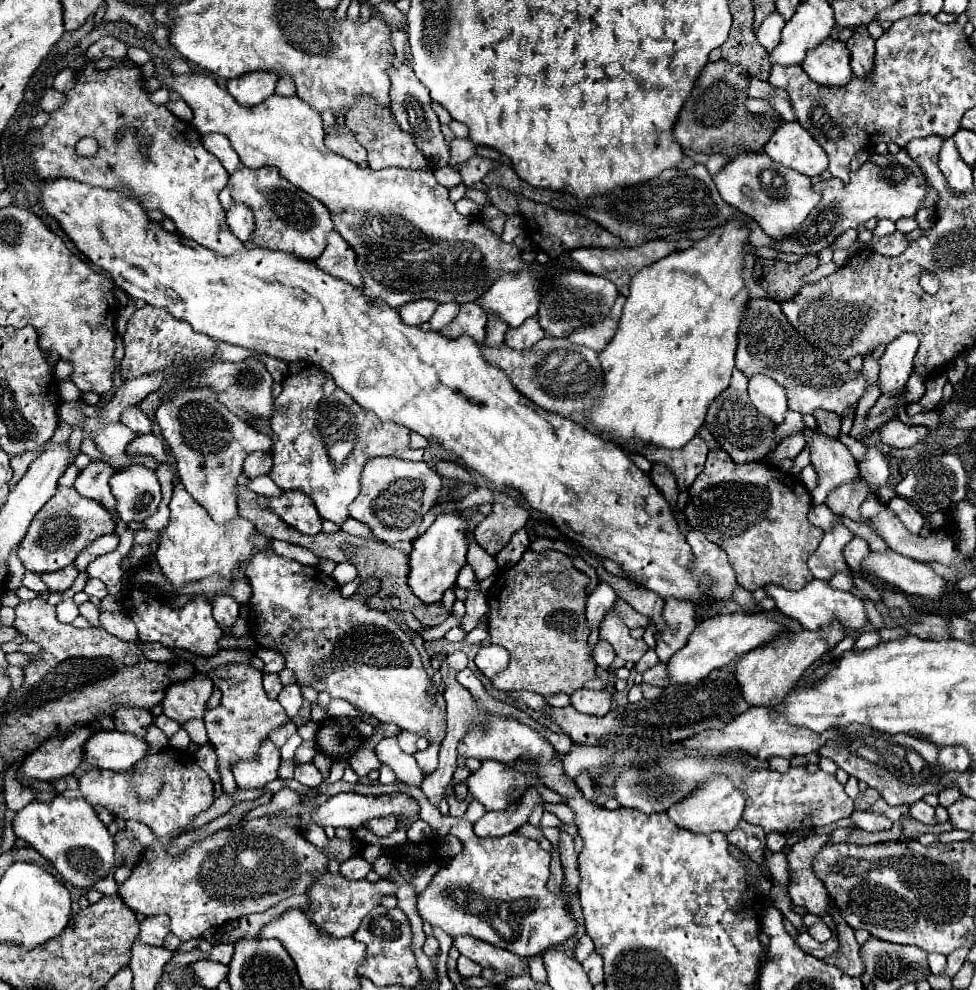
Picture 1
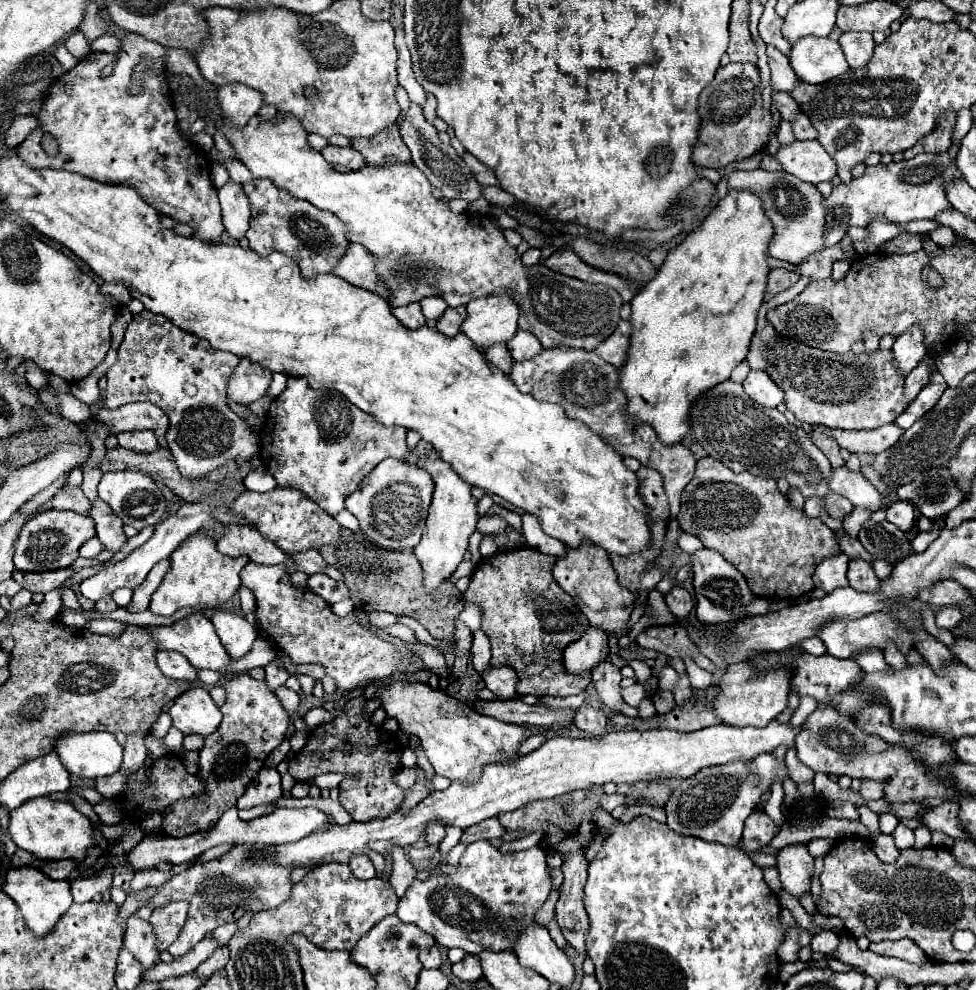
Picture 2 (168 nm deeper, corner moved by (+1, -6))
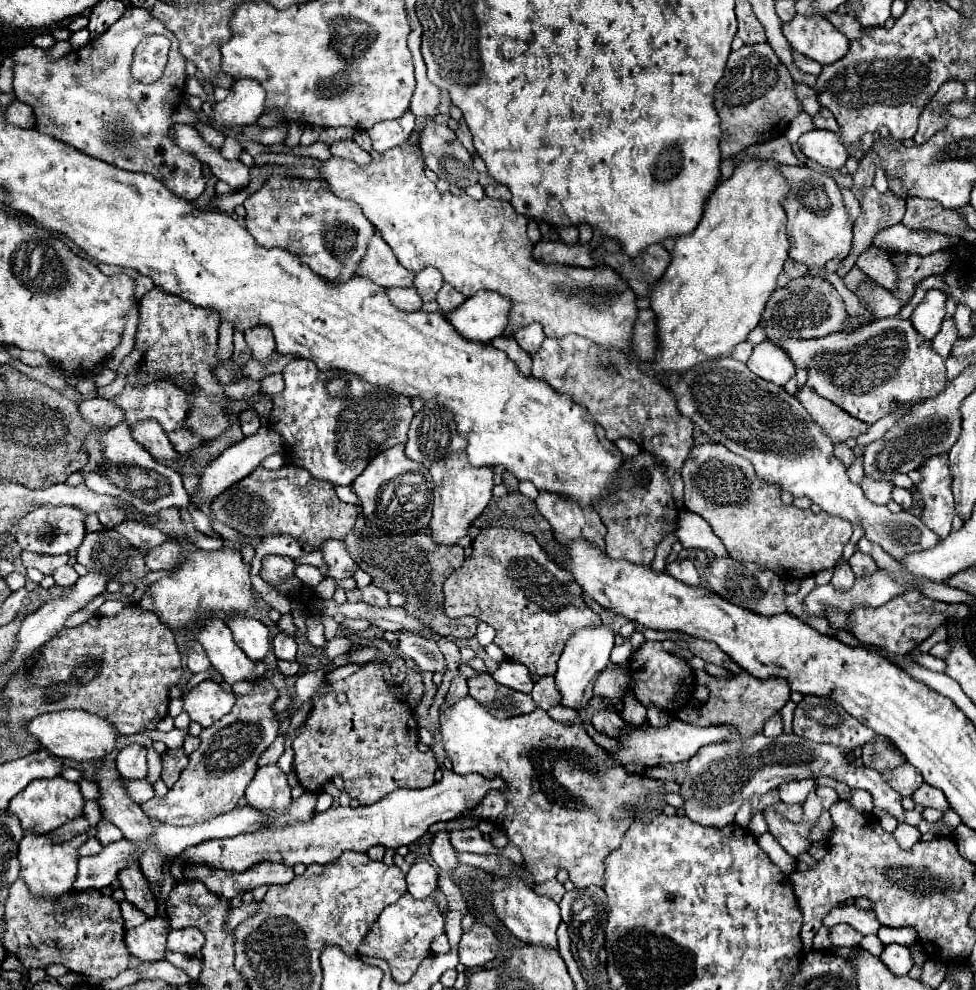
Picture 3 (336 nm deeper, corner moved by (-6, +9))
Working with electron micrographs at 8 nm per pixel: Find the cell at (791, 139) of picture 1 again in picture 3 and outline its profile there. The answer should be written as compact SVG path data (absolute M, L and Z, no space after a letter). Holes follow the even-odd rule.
M813 129L803 133L797 143L809 161L815 161L827 169L841 169L847 161L847 151L833 131Z

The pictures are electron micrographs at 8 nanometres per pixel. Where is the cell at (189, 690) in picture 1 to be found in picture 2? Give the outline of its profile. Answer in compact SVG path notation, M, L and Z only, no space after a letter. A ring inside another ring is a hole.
M192 688L184 692L174 700L168 712L174 728L182 734L198 734L202 738L212 734L222 722L222 712L206 688Z

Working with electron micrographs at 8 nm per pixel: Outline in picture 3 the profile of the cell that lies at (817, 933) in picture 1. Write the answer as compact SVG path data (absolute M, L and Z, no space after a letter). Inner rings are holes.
M845 923L833 925L829 931L831 931L831 941L835 947L857 947L859 941L863 939L859 931L855 931L851 925L845 925Z

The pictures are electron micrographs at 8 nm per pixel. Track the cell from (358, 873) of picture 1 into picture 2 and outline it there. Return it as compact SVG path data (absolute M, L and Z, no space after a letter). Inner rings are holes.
M354 856L348 866L360 880L368 880L368 878L376 876L376 870L374 870L374 866L372 866L368 856Z

